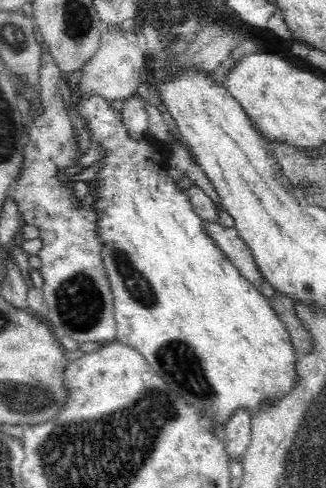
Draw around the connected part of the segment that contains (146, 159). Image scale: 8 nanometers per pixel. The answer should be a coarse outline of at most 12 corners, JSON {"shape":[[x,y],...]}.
{"shape":[[79,100],[135,348],[208,425],[297,383],[290,333],[156,138]]}

